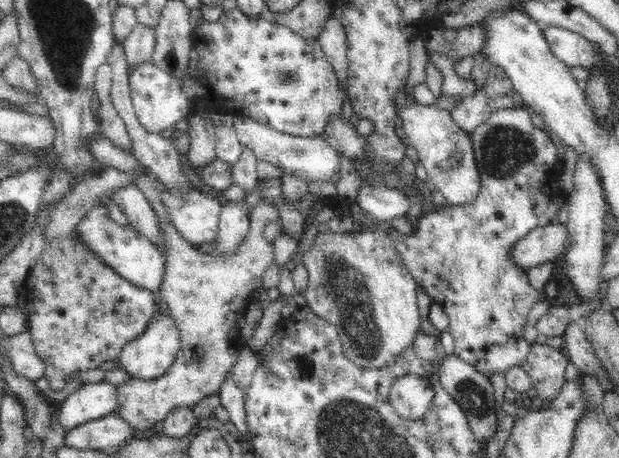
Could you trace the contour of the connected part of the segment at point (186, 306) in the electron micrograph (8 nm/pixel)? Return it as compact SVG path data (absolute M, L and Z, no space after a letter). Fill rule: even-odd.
M141 173L134 182L134 185L141 190L144 197L151 203L155 211L158 225L160 228L161 240L165 243L166 268L161 283L160 296L166 302L168 310L175 319L175 325L179 329L179 352L173 361L173 364L165 371L163 376L153 380L129 379L118 385L118 408L117 414L126 420L132 428L145 431L149 428L155 428L161 424L165 415L177 407L193 408L201 399L218 393L221 385L224 383L226 374L232 370L232 366L237 362L239 350L245 346L239 327L237 327L237 314L243 302L247 302L252 295L258 292L263 286L263 272L268 266L273 264L274 249L264 237L264 228L267 223L275 223L279 216L279 209L271 200L262 198L254 209L250 212L250 229L245 240L239 244L237 252L229 256L210 256L205 252L199 252L193 244L190 244L179 235L177 229L173 227L167 207L163 205L155 178L149 173Z

